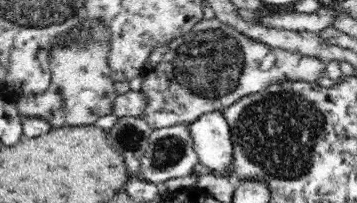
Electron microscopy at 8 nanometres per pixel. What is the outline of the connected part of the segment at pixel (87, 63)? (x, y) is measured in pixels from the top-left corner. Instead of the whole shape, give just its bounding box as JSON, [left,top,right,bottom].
[17,18,118,128]

